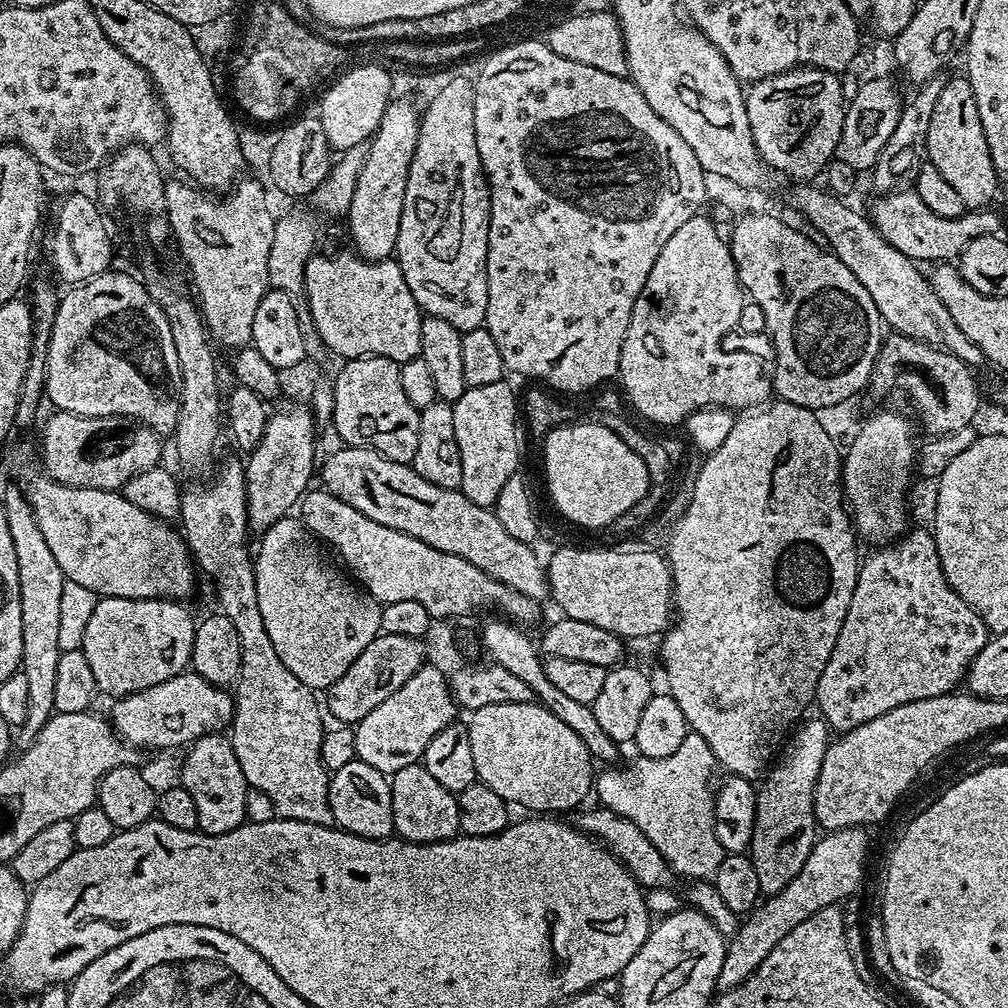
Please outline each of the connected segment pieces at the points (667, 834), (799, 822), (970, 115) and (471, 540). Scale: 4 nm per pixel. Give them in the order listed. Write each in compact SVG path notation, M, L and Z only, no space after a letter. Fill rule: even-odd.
M689 731L688 737L670 754L670 758L636 758L625 768L608 766L594 780L594 796L614 815L629 819L664 855L677 877L689 876L689 881L715 877L726 855L716 841L714 822L714 783L712 771L718 765L710 746L702 737Z
M814 716L814 718L808 719L803 719L787 735L781 747L781 750L784 747L781 754L779 751L777 760L765 773L764 779L766 778L766 780L762 786L759 785L757 791L755 828L748 856L755 866L761 893L766 896L781 892L797 876L818 836L815 811L816 786L818 774L821 773L822 761L830 743L830 729L821 717Z
M945 79L942 94L938 94L938 102L934 105L934 118L930 118L926 160L936 167L938 174L942 174L942 178L950 184L950 190L954 190L958 198L962 198L965 209L984 210L991 205L988 203L992 199L997 199L994 162L986 146L974 92L968 79Z
M340 446L324 464L323 487L331 496L354 506L354 510L366 518L382 526L390 526L402 534L410 534L426 542L426 546L434 546L434 550L466 558L466 562L478 560L482 564L486 558L494 558L496 552L508 546L506 534L502 534L502 522L498 522L492 508L474 510L473 506L474 516L472 522L468 522L464 514L460 518L460 514L452 512L457 489L434 486L434 482L426 482L426 478L422 478L409 465L387 460L374 450ZM486 532L494 534L492 542L486 540Z

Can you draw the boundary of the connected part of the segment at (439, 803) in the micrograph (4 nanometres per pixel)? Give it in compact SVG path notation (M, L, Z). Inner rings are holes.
M423 763L411 764L402 770L391 773L390 783L392 785L394 832L399 839L409 844L438 844L442 840L453 839L460 832L457 793L446 790L446 786L441 786L430 775L430 770L424 768Z

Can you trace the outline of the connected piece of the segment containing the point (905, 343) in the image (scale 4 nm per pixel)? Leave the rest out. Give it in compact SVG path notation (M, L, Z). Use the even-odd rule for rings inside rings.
M892 334L889 337L878 348L880 357L876 360L877 382L888 388L894 387L896 380L900 384L908 383L908 396L929 437L945 436L969 427L973 423L971 420L980 412L980 392L968 365L954 358L954 354L909 336ZM907 368L916 368L916 372L904 373Z

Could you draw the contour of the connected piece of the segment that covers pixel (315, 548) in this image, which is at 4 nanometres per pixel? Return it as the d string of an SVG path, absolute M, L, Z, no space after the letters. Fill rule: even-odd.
M285 518L278 522L274 522L274 526L270 526L259 537L260 549L258 549L257 552L255 549L254 552L256 589L258 590L258 610L262 610L262 622L266 622L266 634L270 634L270 642L274 642L274 650L278 650L278 658L282 658L284 665L287 666L307 688L313 690L327 690L331 684L338 682L338 678L342 678L342 674L346 674L346 670L354 662L354 658L358 658L358 654L362 654L362 650L366 650L366 646L370 646L370 642L374 642L374 638L381 635L380 610L382 606L376 599L369 596L368 593L364 591L363 587L353 583L339 567L336 569L335 566L320 553L321 545L318 543L316 537L304 527L299 519L292 519L293 518Z

